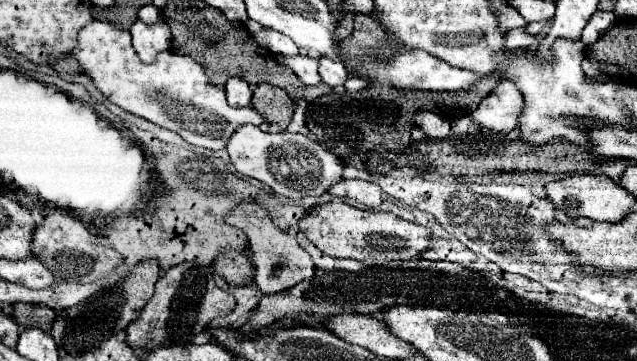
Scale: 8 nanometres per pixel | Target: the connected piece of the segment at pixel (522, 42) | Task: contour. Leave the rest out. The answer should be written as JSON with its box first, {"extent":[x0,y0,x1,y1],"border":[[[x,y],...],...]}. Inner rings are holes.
{"extent":[505,28,537,50],"border":[[[515,28],[515,30],[511,30],[507,34],[507,42],[505,44],[507,44],[509,50],[515,50],[515,48],[533,48],[535,40],[537,40],[537,36],[527,34],[523,28]]]}

